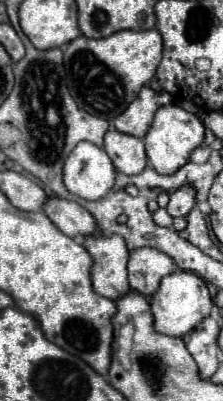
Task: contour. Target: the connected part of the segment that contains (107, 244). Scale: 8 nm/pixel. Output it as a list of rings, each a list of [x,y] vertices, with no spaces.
[[[84,236],[82,244],[92,256],[92,288],[100,296],[116,300],[130,292],[126,262],[128,248],[122,236]]]

